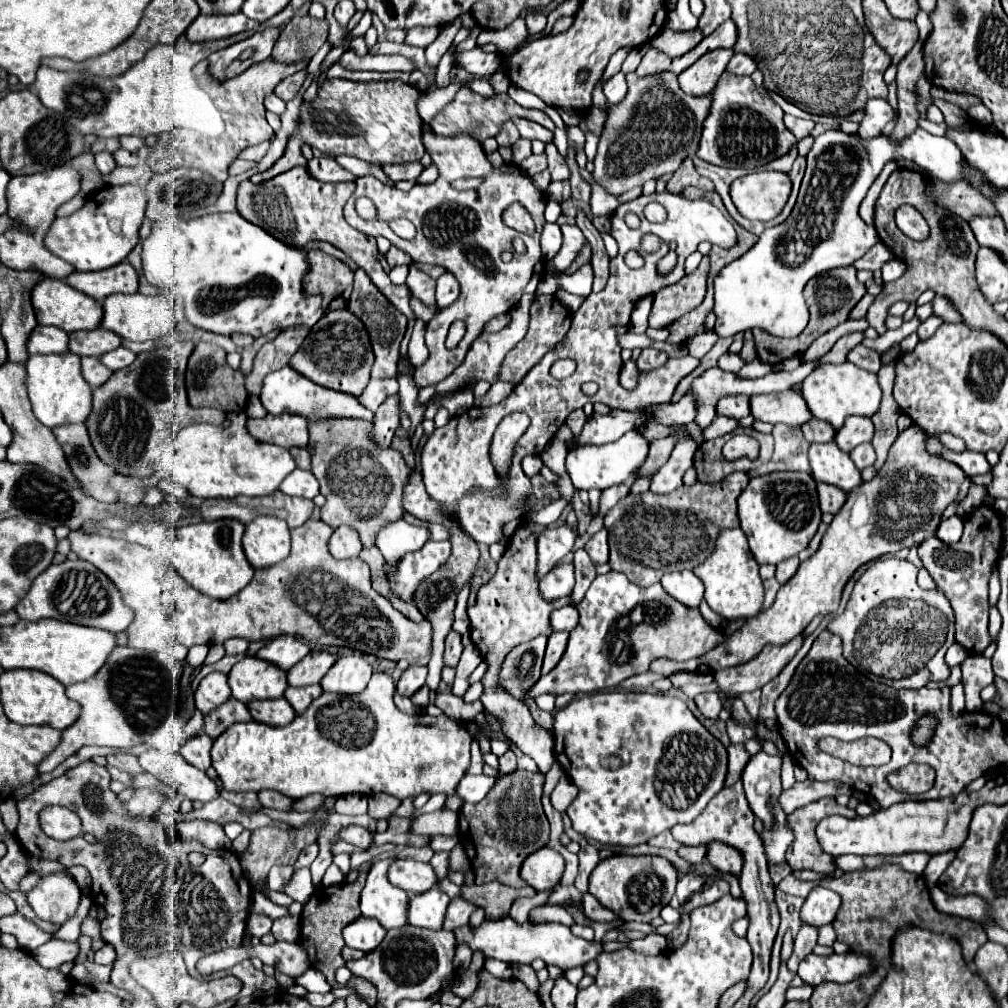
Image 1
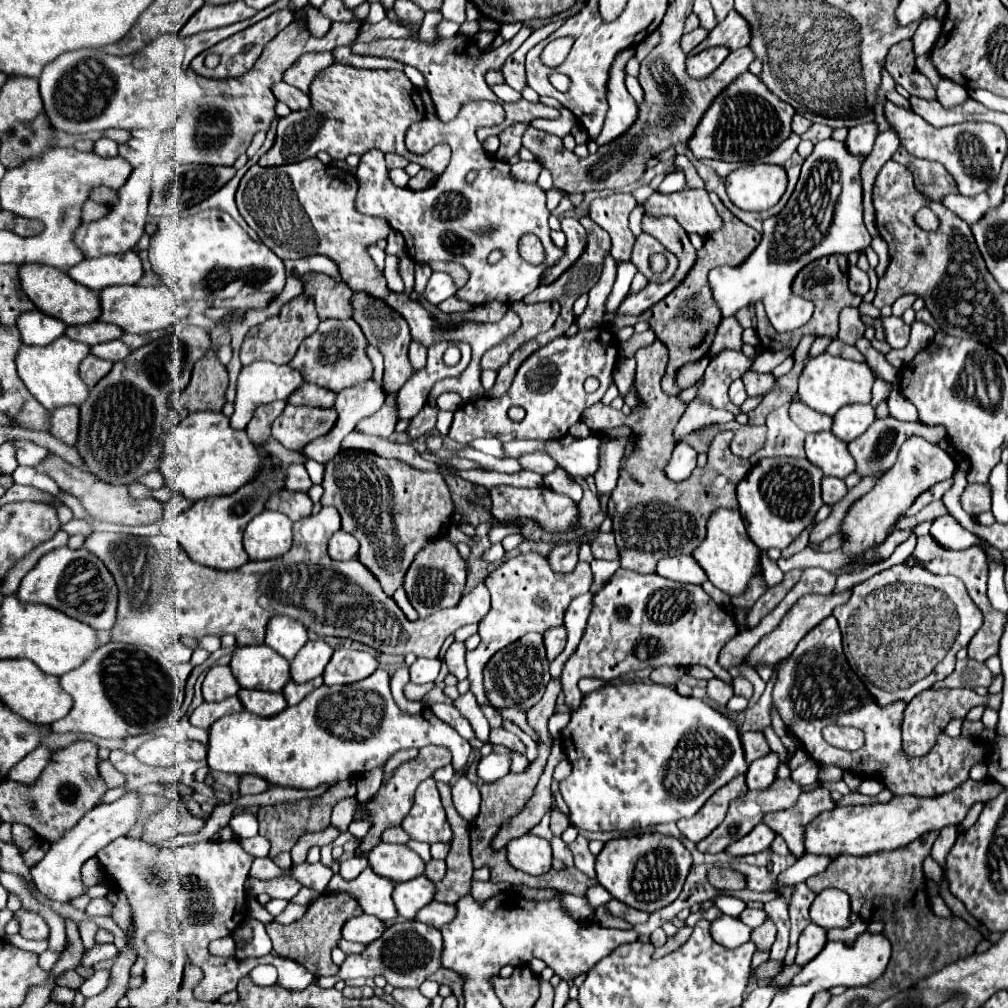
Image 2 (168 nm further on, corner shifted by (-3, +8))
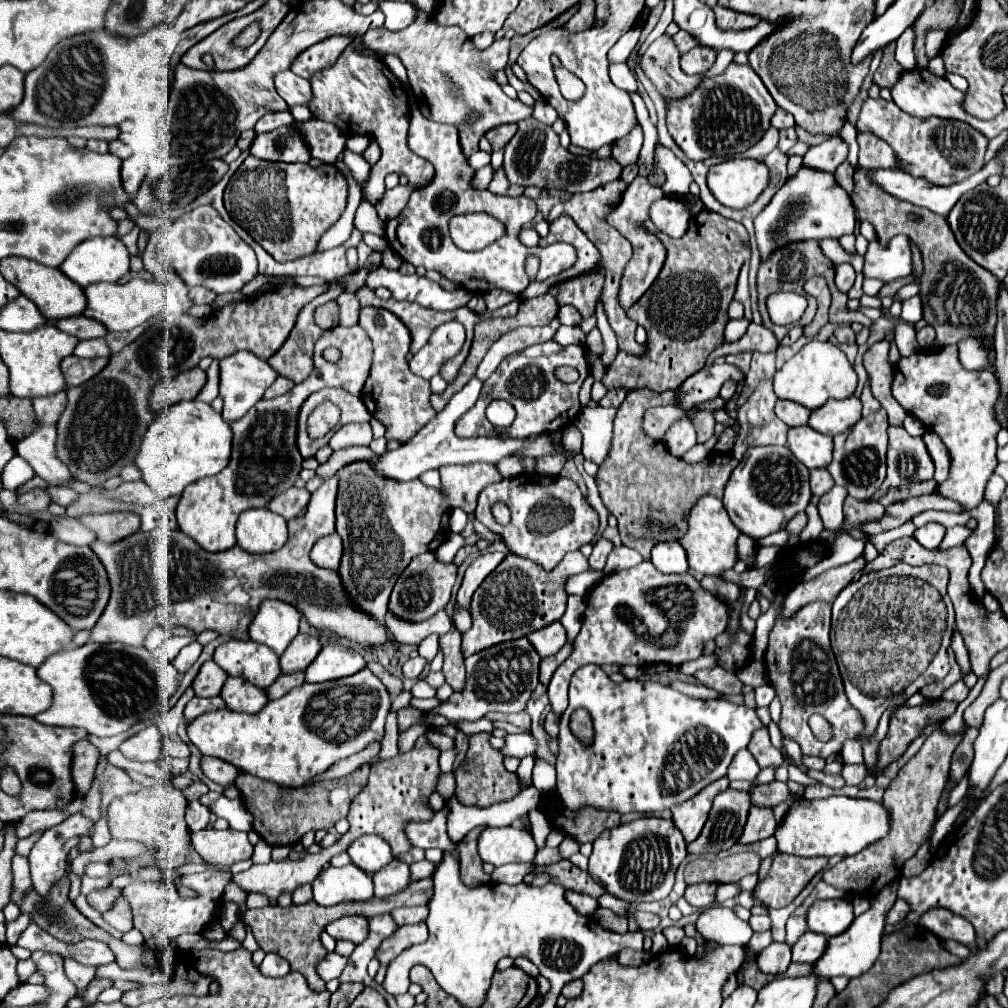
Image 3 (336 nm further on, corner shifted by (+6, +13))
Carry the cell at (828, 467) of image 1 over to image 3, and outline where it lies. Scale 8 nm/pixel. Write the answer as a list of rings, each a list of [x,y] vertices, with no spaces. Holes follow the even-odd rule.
[[[809,426],[789,428],[787,446],[795,454],[795,458],[803,462],[809,470],[825,468],[831,462],[833,438],[827,434],[815,432]]]

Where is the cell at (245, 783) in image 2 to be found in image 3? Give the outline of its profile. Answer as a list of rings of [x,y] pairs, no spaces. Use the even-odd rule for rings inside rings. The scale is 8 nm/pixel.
[[[209,756],[201,758],[201,770],[203,770],[203,774],[207,778],[211,778],[217,784],[221,784],[223,788],[227,784],[233,784],[235,776],[239,774],[239,770],[233,764],[227,764],[227,762],[219,760],[219,758],[209,758]]]

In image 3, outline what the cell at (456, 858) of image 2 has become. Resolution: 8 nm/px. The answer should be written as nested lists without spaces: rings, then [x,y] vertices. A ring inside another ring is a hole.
[[[423,878],[417,882],[411,882],[403,892],[387,896],[387,898],[377,898],[373,896],[367,902],[343,902],[343,904],[335,904],[335,906],[319,906],[313,900],[305,902],[301,906],[291,904],[287,908],[281,908],[277,904],[269,904],[263,908],[255,908],[255,910],[247,910],[243,914],[243,924],[251,928],[257,944],[263,948],[263,952],[275,952],[277,956],[285,958],[291,966],[291,970],[301,972],[309,984],[311,990],[321,992],[325,990],[325,982],[319,980],[319,976],[315,976],[315,964],[319,960],[323,960],[323,956],[327,956],[325,946],[319,940],[319,934],[325,930],[325,926],[331,920],[337,920],[341,916],[349,916],[349,914],[361,914],[361,916],[377,916],[377,914],[387,914],[393,908],[401,908],[401,906],[421,906],[427,904],[427,900],[431,898],[431,884],[433,880]]]

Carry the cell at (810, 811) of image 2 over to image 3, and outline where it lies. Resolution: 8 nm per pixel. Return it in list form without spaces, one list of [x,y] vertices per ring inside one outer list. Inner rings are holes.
[[[769,782],[769,784],[751,786],[749,794],[751,794],[751,802],[755,806],[769,806],[769,808],[773,808],[779,802],[789,798],[789,790],[787,790],[785,782]]]

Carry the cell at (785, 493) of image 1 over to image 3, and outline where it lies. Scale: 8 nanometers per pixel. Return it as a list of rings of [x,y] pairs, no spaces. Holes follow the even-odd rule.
[[[753,446],[745,452],[745,456],[747,458],[733,470],[727,482],[723,506],[731,522],[743,534],[759,540],[785,528],[797,512],[807,508],[811,498],[809,470],[795,460],[787,446]]]

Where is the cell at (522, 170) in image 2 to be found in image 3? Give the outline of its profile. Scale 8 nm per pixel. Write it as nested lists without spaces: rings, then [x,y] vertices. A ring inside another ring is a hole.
[[[503,170],[495,172],[489,188],[491,188],[493,194],[499,194],[499,196],[521,196],[521,194],[523,194],[523,188],[511,186],[509,180],[505,180],[505,172],[503,172]]]

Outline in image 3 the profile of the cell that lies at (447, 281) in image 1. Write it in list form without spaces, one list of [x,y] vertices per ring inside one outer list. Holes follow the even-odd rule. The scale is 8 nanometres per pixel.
[[[383,266],[369,272],[365,286],[369,286],[371,290],[379,286],[387,286],[395,300],[417,302],[431,310],[455,310],[465,306],[471,298],[471,294],[463,288],[457,288],[455,292],[447,292],[437,282],[431,282],[425,276],[419,276],[419,274],[405,276],[401,272],[387,270]]]

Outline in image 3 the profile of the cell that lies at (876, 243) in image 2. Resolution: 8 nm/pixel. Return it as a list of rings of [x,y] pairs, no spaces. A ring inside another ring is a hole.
[[[895,236],[887,246],[881,246],[877,240],[869,244],[865,254],[865,278],[877,278],[883,284],[907,278],[911,274],[911,250],[907,236]]]

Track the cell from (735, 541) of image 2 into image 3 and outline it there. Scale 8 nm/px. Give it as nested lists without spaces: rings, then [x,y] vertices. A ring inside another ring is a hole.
[[[701,496],[689,510],[687,516],[687,532],[685,536],[679,540],[681,546],[687,552],[687,560],[689,560],[689,568],[695,572],[701,572],[705,576],[719,576],[723,570],[733,568],[733,564],[737,562],[737,550],[735,550],[735,540],[741,534],[735,524],[729,520],[723,502],[715,496]]]

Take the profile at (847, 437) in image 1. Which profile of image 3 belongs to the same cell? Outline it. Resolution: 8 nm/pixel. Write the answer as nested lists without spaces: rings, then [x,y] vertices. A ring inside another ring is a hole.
[[[851,396],[845,400],[829,398],[821,408],[813,410],[809,416],[809,426],[821,434],[835,436],[849,430],[861,418],[861,402]]]

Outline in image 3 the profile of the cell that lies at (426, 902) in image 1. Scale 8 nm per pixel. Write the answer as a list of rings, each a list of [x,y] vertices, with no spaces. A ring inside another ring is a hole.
[[[391,860],[379,872],[371,874],[373,878],[373,892],[379,898],[393,896],[409,886],[409,866],[401,860]]]

